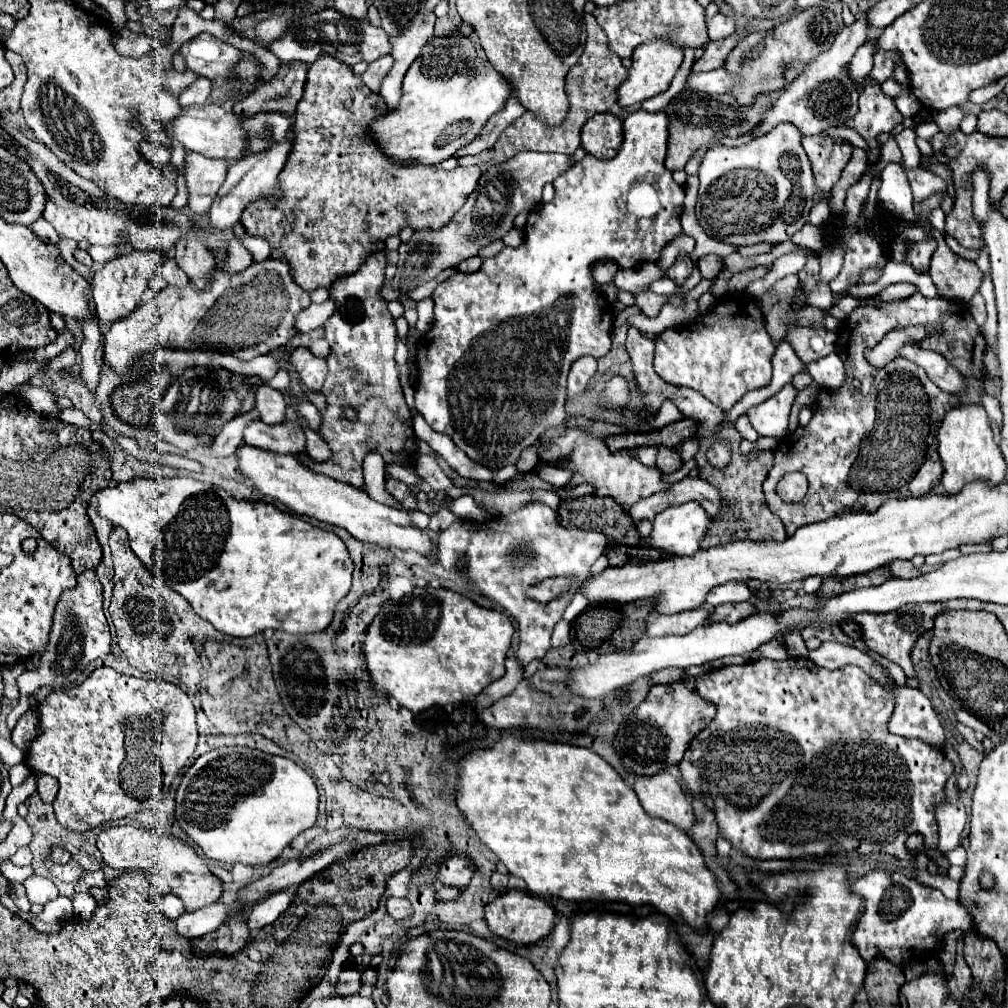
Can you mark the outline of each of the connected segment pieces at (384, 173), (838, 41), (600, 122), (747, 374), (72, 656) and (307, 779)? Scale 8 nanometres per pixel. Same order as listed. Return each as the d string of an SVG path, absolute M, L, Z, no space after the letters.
M321 54L309 68L305 92L295 112L293 148L279 174L283 190L281 202L277 202L277 206L275 202L251 204L241 220L247 234L267 236L267 240L287 256L295 282L305 290L315 290L319 286L331 288L337 278L357 272L367 256L385 250L385 240L389 236L399 236L407 226L413 230L439 230L477 188L483 174L479 166L443 170L441 166L391 160L371 136L371 122L385 114L389 114L389 108L383 98L363 84L361 76L353 72L353 66L345 66L329 58L329 54Z
M867 16L855 18L853 24L843 26L843 30L835 36L833 46L825 54L821 54L785 92L781 92L777 102L773 104L773 108L767 112L767 116L761 120L761 124L753 132L749 132L747 136L735 138L735 140L723 138L719 142L725 146L741 146L741 144L749 142L751 138L769 132L773 126L777 126L781 122L793 124L795 128L799 128L799 132L803 136L819 134L821 130L825 130L829 126L843 126L849 118L853 118L857 114L857 98L859 98L857 88L851 82L851 78L847 76L845 68L849 66L857 48L867 40L867 34L869 34Z
M595 114L581 134L581 146L597 158L613 158L623 142L623 122L615 114Z
M715 306L711 312L697 316L683 328L669 328L655 338L655 372L669 384L687 386L701 392L721 410L731 410L745 392L765 388L771 382L771 356L775 344L771 342L761 312L747 310L741 306Z
M85 570L83 574L77 576L77 586L73 590L67 590L57 604L49 646L47 646L47 652L43 654L41 666L37 670L24 671L17 678L20 699L6 719L10 730L14 728L20 716L29 710L29 696L35 694L41 686L53 686L53 688L71 686L73 680L79 678L79 674L87 668L91 660L109 654L109 644L111 644L109 624L105 620L101 606L103 606L101 582L97 580L95 570Z
M217 748L195 760L185 772L177 788L177 822L195 844L201 846L203 854L211 860L233 864L243 862L249 866L265 866L275 860L295 836L315 826L319 792L313 778L293 760L273 756L251 748Z

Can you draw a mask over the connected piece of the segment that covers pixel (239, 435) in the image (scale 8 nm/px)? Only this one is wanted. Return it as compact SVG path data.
M253 408L253 410L249 410L249 412L245 412L245 414L241 414L241 416L237 416L237 418L233 418L231 422L229 422L229 426L225 426L223 430L221 430L221 434L213 440L213 444L209 446L209 450L211 450L211 454L215 456L215 458L221 458L221 456L231 456L233 454L233 450L239 446L239 442L243 440L243 428L249 424L249 420L253 420L253 418L259 418L259 412Z

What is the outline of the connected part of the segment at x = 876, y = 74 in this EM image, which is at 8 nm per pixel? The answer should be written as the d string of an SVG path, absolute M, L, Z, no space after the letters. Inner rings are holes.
M878 49L873 55L873 69L871 70L871 78L877 82L885 82L887 78L893 76L895 65L901 62L901 56L896 51L883 51Z

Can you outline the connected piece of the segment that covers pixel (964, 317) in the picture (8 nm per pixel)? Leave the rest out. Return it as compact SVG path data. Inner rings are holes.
M915 292L913 296L905 300L895 302L879 302L879 304L861 304L857 306L849 318L843 322L839 330L839 346L837 354L841 354L841 360L845 362L845 386L839 386L839 390L827 390L819 388L815 412L809 424L803 428L803 432L793 432L783 438L775 448L775 464L763 482L765 500L775 516L779 516L785 524L787 534L791 536L797 528L823 522L839 514L847 512L875 512L885 500L889 498L909 498L909 496L925 496L929 490L933 490L941 482L941 462L937 458L937 428L941 424L941 418L945 410L949 410L955 404L967 404L967 402L981 402L979 392L983 390L983 354L985 354L985 338L981 336L979 326L975 324L973 316L969 314L965 304L953 302L948 299L929 299ZM917 324L937 324L939 332L933 332L927 336L929 348L941 352L953 368L957 368L963 378L967 380L967 388L959 394L947 394L941 388L937 388L925 374L923 368L915 366L913 362L905 360L903 356L897 356L883 368L877 368L867 362L865 350L875 348L891 330L901 326L917 326ZM851 380L861 380L861 388L853 388ZM919 470L931 470L935 476L917 476ZM787 472L803 472L809 480L809 492L807 496L797 504L785 504L777 494L775 486Z

